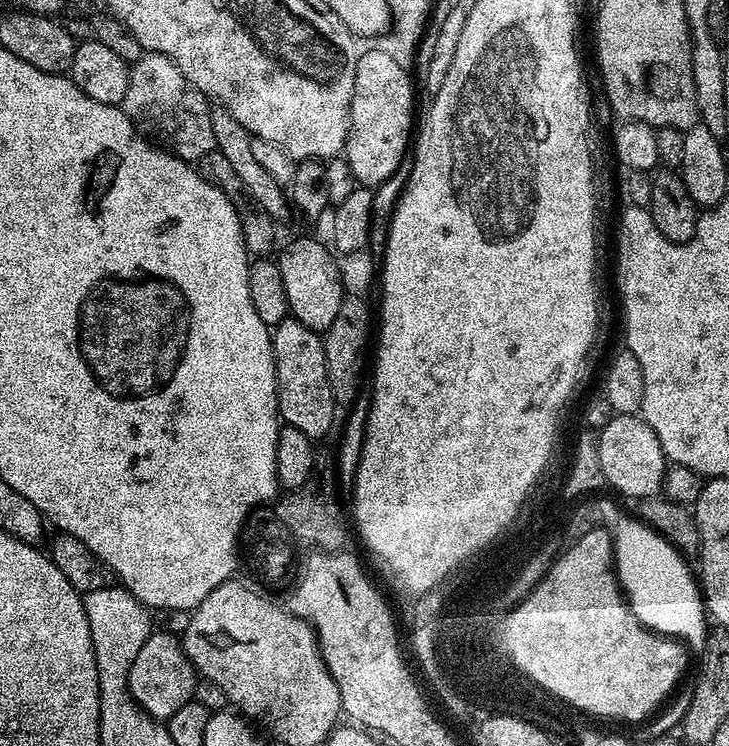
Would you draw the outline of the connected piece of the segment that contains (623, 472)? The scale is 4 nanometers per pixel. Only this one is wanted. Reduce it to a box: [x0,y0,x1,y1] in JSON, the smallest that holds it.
[598,415,666,498]

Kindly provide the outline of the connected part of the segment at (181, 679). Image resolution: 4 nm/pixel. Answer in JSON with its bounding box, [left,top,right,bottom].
[128,631,198,722]

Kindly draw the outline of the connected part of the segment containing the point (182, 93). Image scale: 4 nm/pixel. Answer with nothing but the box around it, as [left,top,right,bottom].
[122,54,216,162]

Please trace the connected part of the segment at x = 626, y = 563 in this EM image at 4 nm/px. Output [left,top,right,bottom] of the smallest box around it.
[616,518,706,673]

